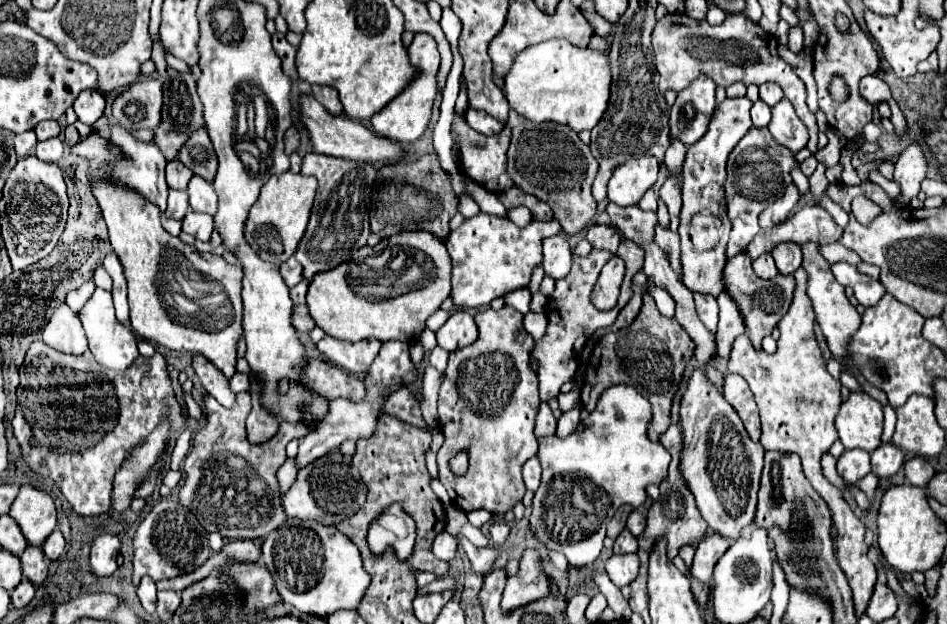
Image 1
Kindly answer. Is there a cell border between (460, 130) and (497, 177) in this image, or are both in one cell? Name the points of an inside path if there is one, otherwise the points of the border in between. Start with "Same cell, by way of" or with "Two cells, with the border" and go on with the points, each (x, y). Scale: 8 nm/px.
Same cell, by way of (484, 163)

